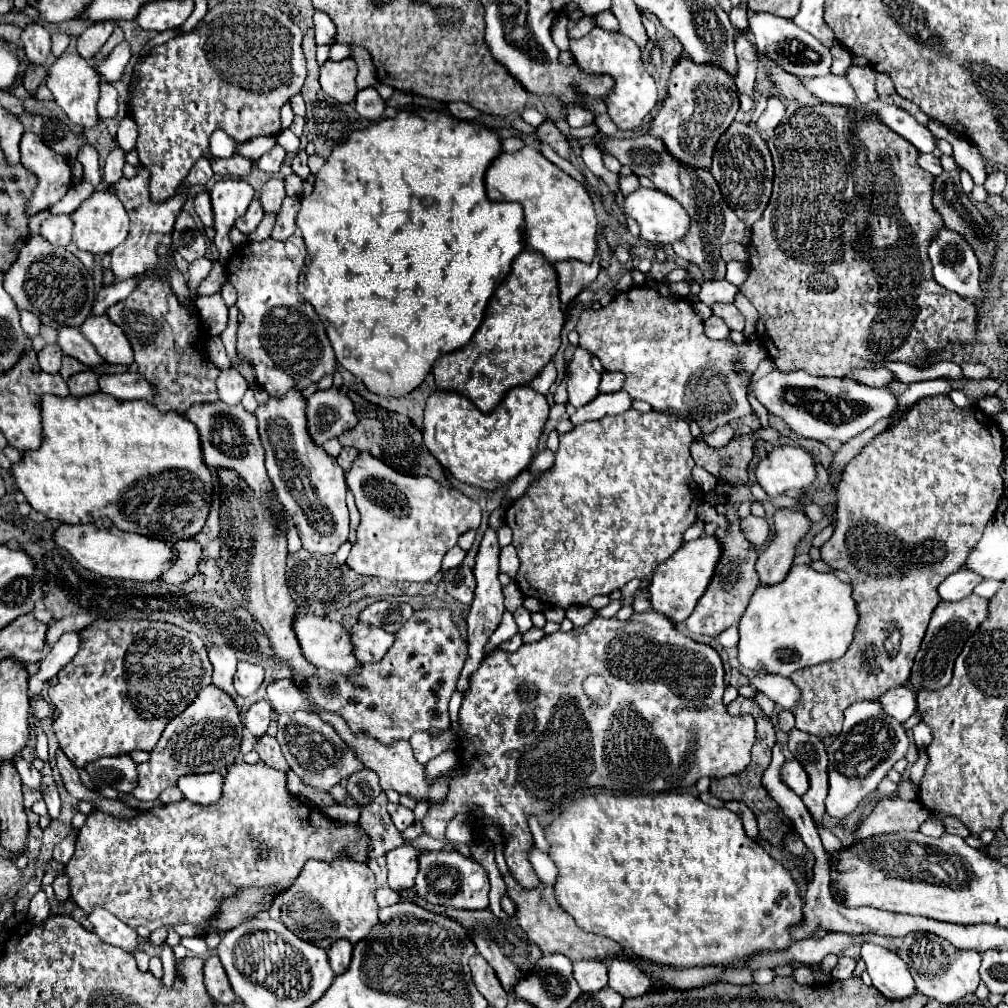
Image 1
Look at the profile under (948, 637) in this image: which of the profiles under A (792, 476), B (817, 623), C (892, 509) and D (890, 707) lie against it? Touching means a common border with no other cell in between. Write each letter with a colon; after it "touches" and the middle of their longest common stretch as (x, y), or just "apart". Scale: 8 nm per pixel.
A: apart
B: apart
C: touches (921, 641)
D: touches (912, 688)

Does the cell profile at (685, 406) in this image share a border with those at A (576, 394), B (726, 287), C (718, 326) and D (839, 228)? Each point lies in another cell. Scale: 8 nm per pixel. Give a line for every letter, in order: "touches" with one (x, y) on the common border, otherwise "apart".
A: touches (587, 349)
B: touches (689, 302)
C: touches (711, 337)
D: touches (763, 347)

